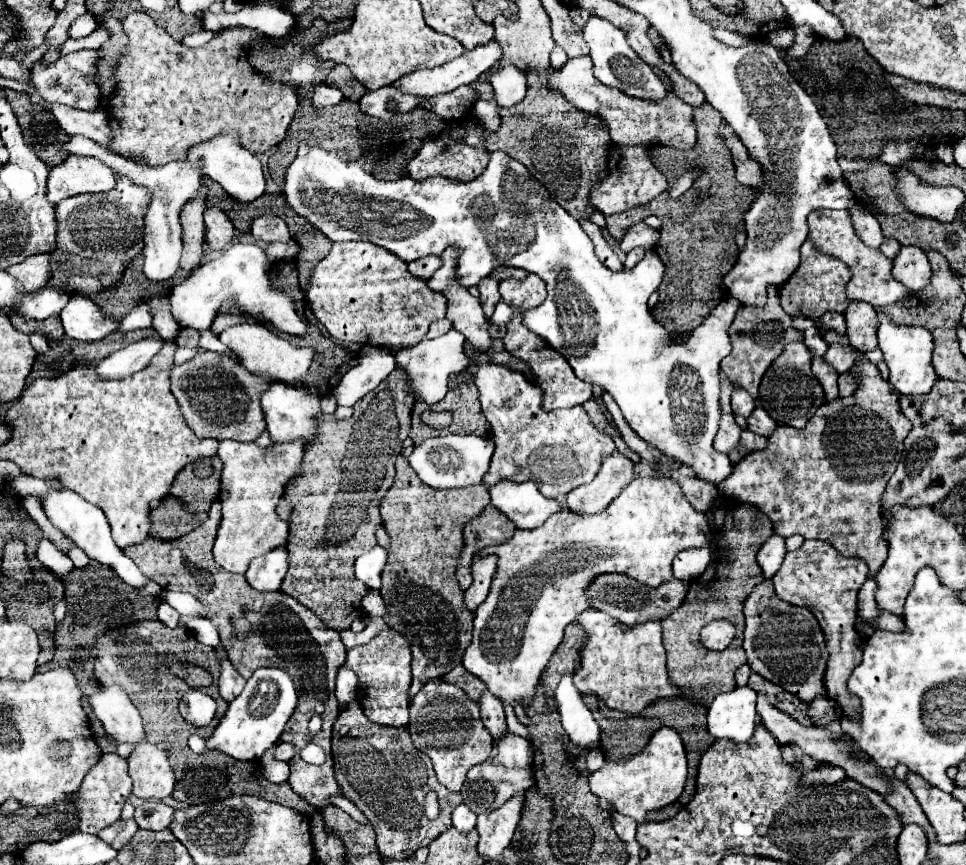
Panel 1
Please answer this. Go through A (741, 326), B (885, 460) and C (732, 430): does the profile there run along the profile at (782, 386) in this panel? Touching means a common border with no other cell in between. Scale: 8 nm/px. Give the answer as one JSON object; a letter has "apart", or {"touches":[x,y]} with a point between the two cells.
{"A":{"touches":[774,361]},"B":{"touches":[807,420]},"C":"apart"}

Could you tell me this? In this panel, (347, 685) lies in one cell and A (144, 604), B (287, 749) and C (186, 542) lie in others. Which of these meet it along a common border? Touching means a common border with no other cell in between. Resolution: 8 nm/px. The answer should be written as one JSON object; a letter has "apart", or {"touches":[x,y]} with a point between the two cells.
{"A":"apart","B":"apart","C":{"touches":[334,686]}}

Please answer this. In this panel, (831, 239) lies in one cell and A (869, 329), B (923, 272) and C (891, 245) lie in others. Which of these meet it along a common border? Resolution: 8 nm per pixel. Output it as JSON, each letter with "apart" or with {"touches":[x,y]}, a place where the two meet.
{"A":{"touches":[864,302]},"B":{"touches":[898,279]},"C":{"touches":[884,254]}}

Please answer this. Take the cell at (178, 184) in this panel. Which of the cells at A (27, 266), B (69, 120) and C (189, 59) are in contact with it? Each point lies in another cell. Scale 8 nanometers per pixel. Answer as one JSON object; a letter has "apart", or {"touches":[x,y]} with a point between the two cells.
{"A":{"touches":[146,207]},"B":{"touches":[91,139]},"C":{"touches":[142,163]}}

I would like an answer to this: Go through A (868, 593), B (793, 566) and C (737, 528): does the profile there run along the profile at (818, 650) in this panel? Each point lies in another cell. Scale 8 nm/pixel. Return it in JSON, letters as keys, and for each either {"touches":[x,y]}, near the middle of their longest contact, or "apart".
{"A":"apart","B":{"touches":[819,627]},"C":{"touches":[744,621]}}

